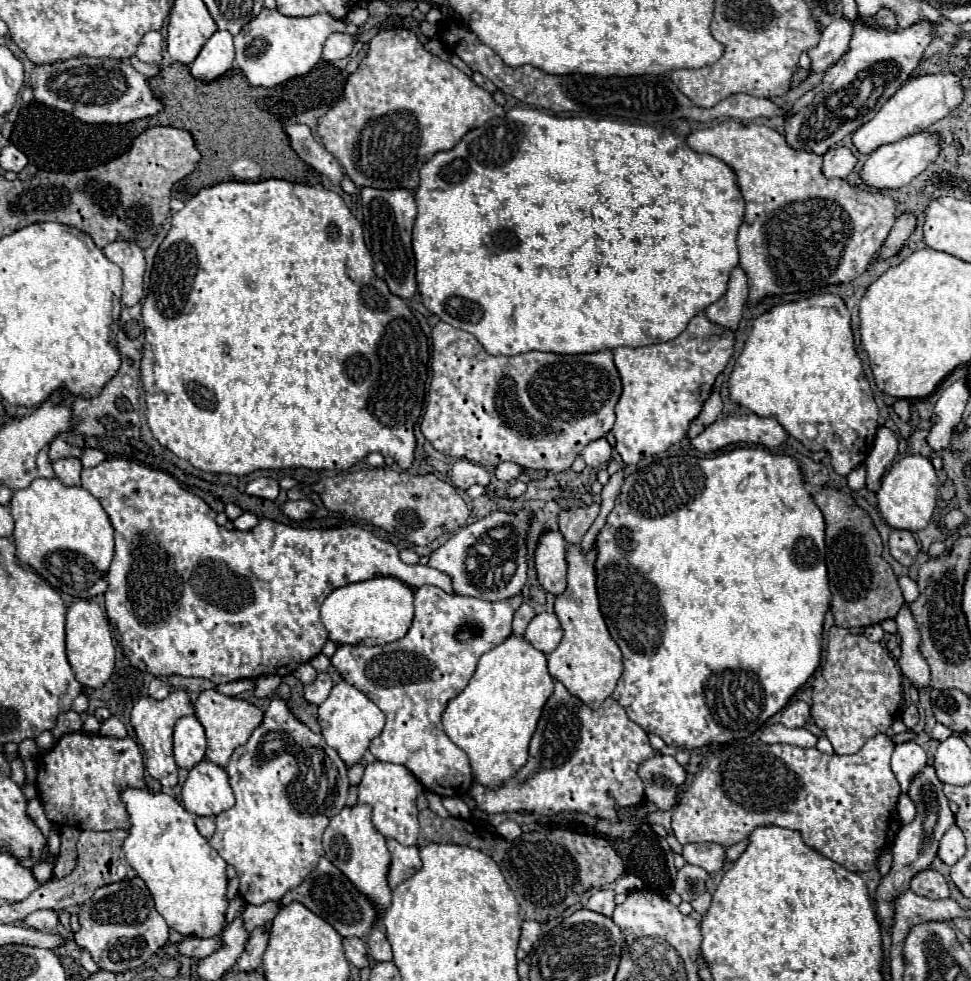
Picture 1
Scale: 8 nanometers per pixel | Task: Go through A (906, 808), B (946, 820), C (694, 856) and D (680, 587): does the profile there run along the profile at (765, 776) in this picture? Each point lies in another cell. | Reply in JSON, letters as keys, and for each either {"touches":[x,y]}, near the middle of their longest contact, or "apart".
{"A":{"touches":[896,809]},"B":{"touches":[895,837]},"C":{"touches":[706,841]},"D":{"touches":[735,742]}}

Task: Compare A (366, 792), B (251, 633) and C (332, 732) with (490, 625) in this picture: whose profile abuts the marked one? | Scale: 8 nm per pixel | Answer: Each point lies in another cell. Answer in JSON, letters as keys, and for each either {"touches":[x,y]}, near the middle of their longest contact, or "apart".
{"A":{"touches":[405,768]},"B":{"touches":[435,586]},"C":{"touches":[373,702]}}

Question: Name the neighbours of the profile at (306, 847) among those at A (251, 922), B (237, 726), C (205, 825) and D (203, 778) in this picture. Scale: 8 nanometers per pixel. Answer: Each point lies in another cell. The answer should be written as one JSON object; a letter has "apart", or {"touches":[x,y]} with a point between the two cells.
{"A":{"touches":[263,903]},"B":{"touches":[245,742]},"C":{"touches":[215,828]},"D":{"touches":[231,790]}}

